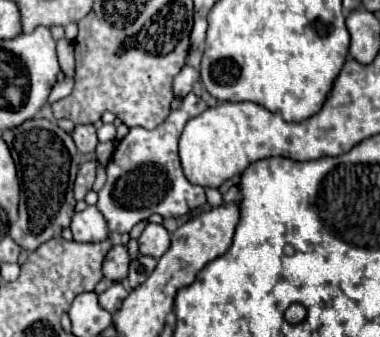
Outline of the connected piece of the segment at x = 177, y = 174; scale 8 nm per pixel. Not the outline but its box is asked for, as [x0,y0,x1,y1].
[98,93,206,233]

